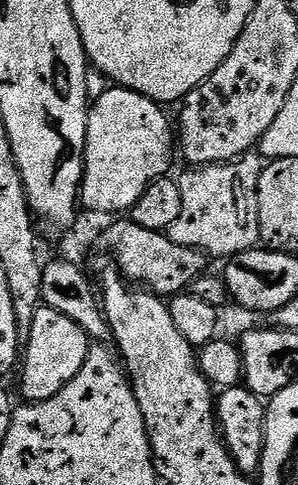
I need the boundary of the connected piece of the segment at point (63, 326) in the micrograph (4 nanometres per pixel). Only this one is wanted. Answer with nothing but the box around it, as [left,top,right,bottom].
[19,307,90,402]

